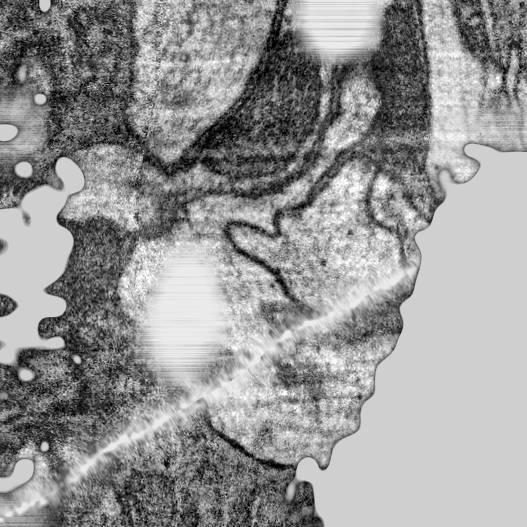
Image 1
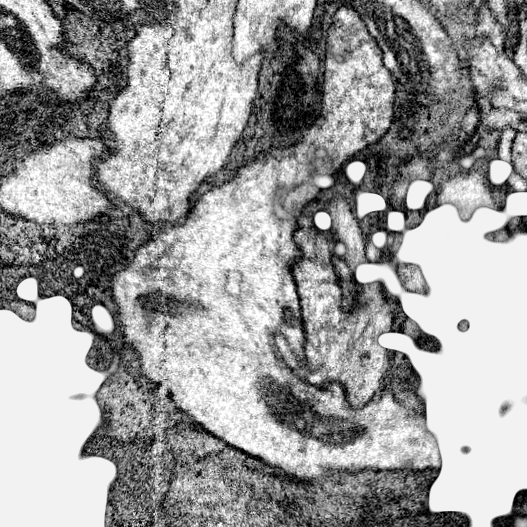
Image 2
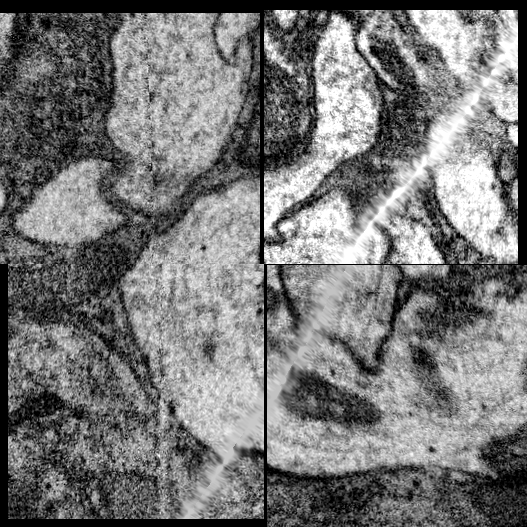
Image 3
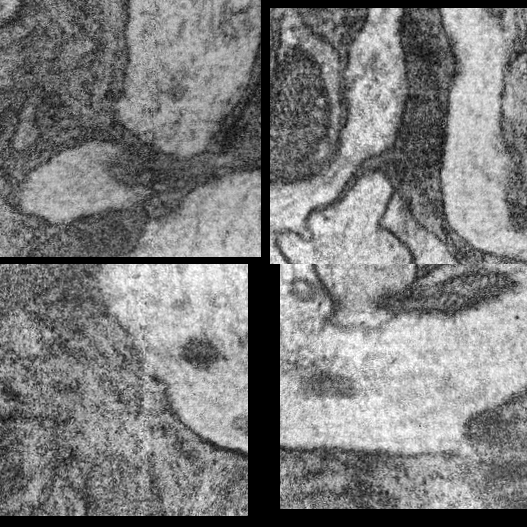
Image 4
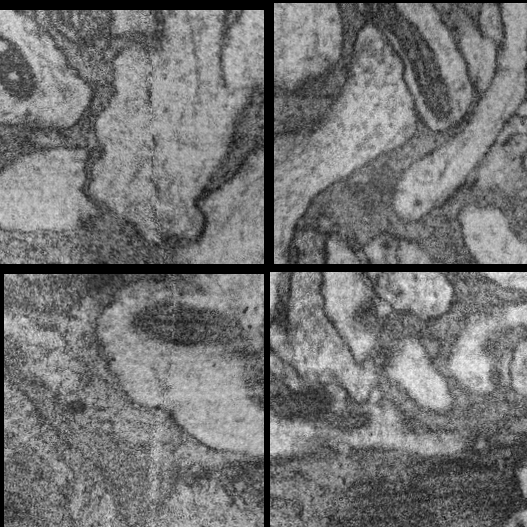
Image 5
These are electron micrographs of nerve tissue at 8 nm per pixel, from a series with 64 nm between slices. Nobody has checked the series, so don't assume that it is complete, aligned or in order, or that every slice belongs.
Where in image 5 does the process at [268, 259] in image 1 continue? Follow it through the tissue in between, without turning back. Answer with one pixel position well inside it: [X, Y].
[313, 346]

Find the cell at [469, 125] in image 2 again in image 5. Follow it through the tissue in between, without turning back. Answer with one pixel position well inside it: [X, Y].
[429, 183]

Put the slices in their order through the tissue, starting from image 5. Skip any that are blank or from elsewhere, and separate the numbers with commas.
5, 2, 3, 4, 1

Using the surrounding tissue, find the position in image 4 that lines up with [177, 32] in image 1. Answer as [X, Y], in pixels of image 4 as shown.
[168, 31]

